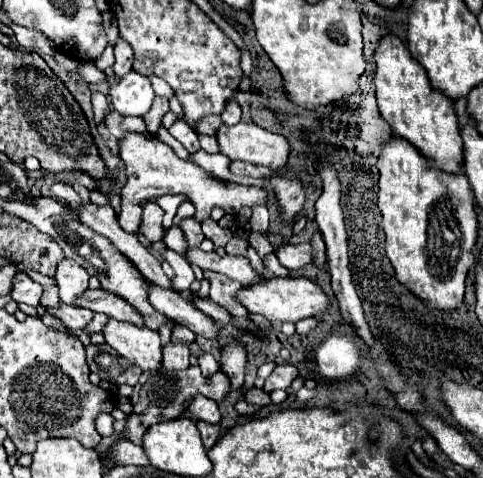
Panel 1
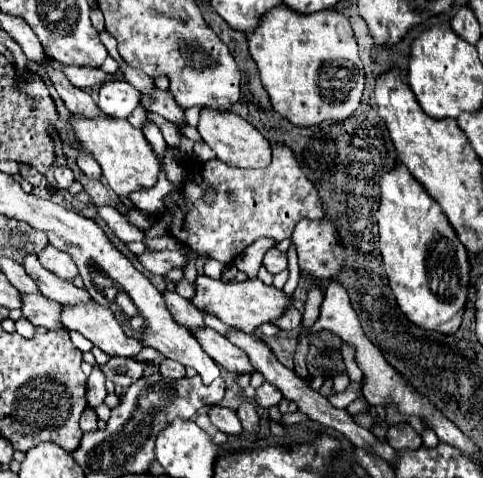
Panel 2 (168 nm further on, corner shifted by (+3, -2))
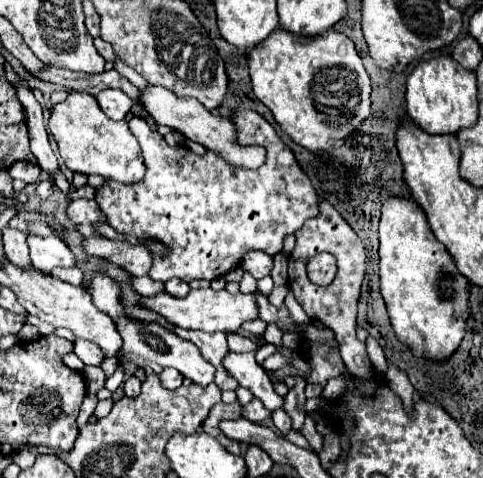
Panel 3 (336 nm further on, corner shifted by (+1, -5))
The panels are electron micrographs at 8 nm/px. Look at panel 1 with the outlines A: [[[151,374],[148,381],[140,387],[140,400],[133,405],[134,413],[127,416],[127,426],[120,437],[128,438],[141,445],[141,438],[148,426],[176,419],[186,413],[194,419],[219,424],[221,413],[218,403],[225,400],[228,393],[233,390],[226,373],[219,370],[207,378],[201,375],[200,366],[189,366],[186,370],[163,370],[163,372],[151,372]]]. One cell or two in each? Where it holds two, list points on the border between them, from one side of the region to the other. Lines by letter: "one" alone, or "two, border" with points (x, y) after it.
A: two, border (218, 402), (199, 393), (186, 404), (184, 413)

